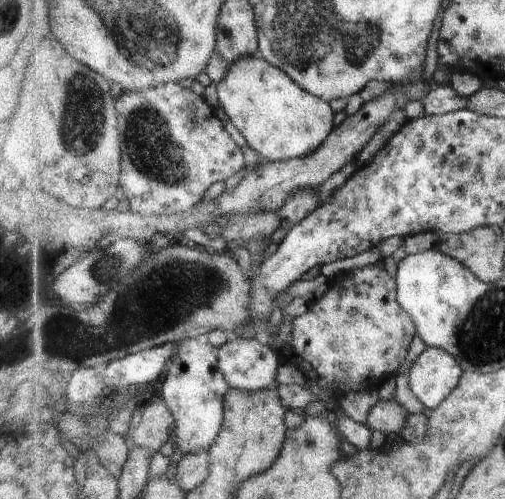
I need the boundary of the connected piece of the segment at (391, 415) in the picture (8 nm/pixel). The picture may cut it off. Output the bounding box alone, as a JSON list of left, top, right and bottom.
[367,400,411,435]

